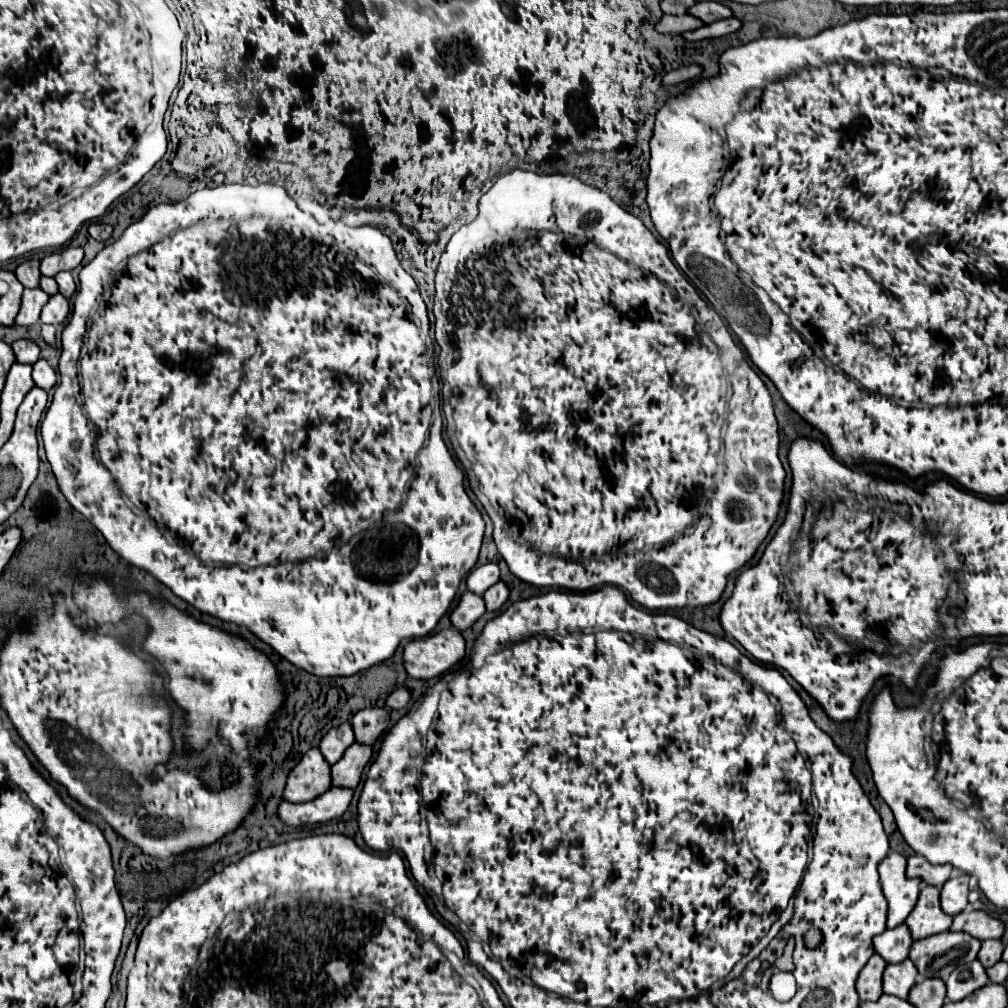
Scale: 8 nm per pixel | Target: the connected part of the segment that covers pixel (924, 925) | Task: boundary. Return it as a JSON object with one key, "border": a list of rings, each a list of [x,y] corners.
{"border":[[[925,884],[921,888],[919,900],[917,900],[911,916],[905,920],[907,926],[911,926],[913,940],[919,940],[919,938],[925,938],[925,936],[933,936],[933,934],[939,934],[939,932],[951,928],[953,916],[947,916],[941,910],[939,892],[941,892],[939,888],[929,886],[929,884]]]}

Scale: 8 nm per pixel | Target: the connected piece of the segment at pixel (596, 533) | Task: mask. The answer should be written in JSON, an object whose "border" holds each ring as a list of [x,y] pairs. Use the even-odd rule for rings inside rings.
{"border":[[[513,170],[505,176],[501,176],[493,188],[481,196],[479,202],[479,216],[471,222],[459,228],[459,234],[453,234],[453,238],[447,244],[447,250],[441,256],[439,268],[437,268],[437,278],[435,278],[435,338],[439,350],[439,376],[441,382],[445,384],[443,388],[443,398],[445,398],[445,412],[447,412],[447,432],[455,430],[457,436],[457,460],[463,466],[469,486],[483,504],[485,512],[493,520],[493,538],[497,544],[499,554],[505,558],[509,564],[509,570],[523,582],[529,582],[533,586],[559,586],[567,590],[577,590],[585,592],[603,584],[617,586],[625,590],[637,604],[649,610],[659,610],[659,608],[683,608],[683,606],[705,606],[713,604],[719,600],[727,576],[735,570],[739,570],[759,548],[759,544],[765,540],[769,534],[771,524],[775,522],[775,516],[779,512],[779,504],[783,498],[783,480],[785,480],[785,470],[779,462],[779,432],[777,432],[777,418],[773,414],[773,404],[771,404],[771,394],[765,388],[763,380],[755,374],[755,370],[747,364],[743,350],[735,344],[733,336],[725,328],[725,322],[719,318],[719,314],[695,292],[695,288],[685,280],[685,276],[679,272],[679,268],[673,264],[673,260],[667,254],[667,248],[657,242],[657,238],[643,226],[643,222],[635,216],[631,216],[627,210],[623,210],[619,204],[615,204],[609,194],[603,190],[597,190],[593,186],[583,184],[579,178],[571,174],[533,174],[525,170]],[[503,514],[511,520],[509,532],[503,536]]]}

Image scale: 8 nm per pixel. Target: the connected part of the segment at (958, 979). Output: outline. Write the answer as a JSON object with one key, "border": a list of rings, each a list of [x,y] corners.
{"border":[[[973,960],[971,964],[963,964],[951,972],[951,976],[945,980],[947,984],[947,1002],[957,1002],[969,996],[971,992],[979,990],[989,982],[987,970],[979,960]]]}

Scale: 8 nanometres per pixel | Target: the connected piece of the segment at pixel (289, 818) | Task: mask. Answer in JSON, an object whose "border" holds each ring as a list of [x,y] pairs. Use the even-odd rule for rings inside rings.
{"border":[[[333,786],[315,800],[309,802],[281,802],[279,806],[279,818],[285,820],[289,826],[303,826],[303,824],[319,824],[333,818],[339,818],[353,798],[351,788]]]}

